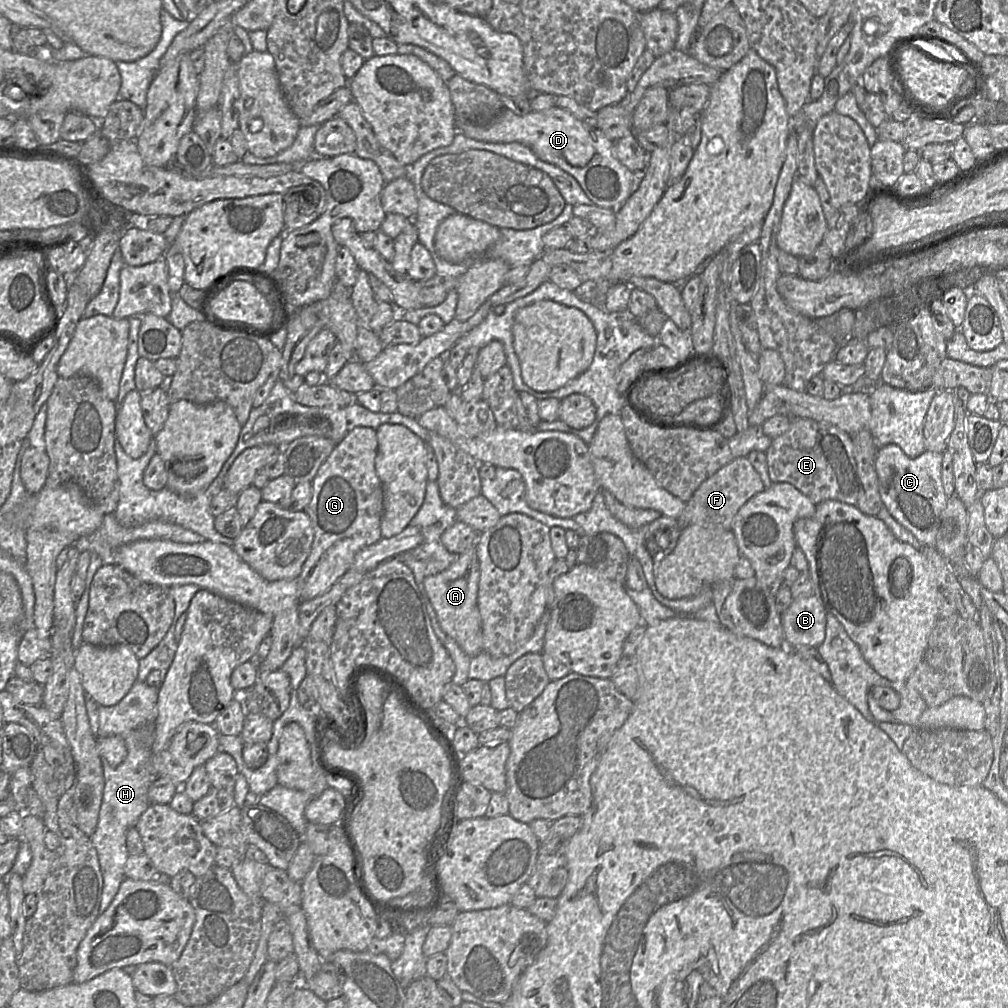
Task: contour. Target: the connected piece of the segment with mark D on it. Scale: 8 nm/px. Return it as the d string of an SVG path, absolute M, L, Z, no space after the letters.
M559 107L531 111L519 116L504 109L490 124L477 126L461 123L457 132L464 136L487 143L518 142L529 147L536 156L554 164L573 176L588 198L597 206L613 211L626 202L637 189L641 174L630 171L614 155L613 141L589 122L579 120L570 112Z

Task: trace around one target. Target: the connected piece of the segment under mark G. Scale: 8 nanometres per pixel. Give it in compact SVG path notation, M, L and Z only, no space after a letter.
M357 426L335 446L311 481L312 499L304 511L311 520L314 540L310 554L296 578L302 601L312 600L328 591L350 570L355 555L362 548L382 539L380 524L384 510L384 494L382 483L375 470L377 448L376 431L370 427Z

